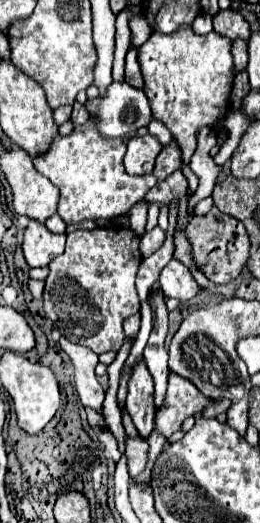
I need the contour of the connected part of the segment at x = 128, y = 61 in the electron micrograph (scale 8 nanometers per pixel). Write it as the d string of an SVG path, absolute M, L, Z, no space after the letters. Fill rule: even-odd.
M129 49L125 59L125 81L131 86L143 90L144 81L137 61L137 49Z

